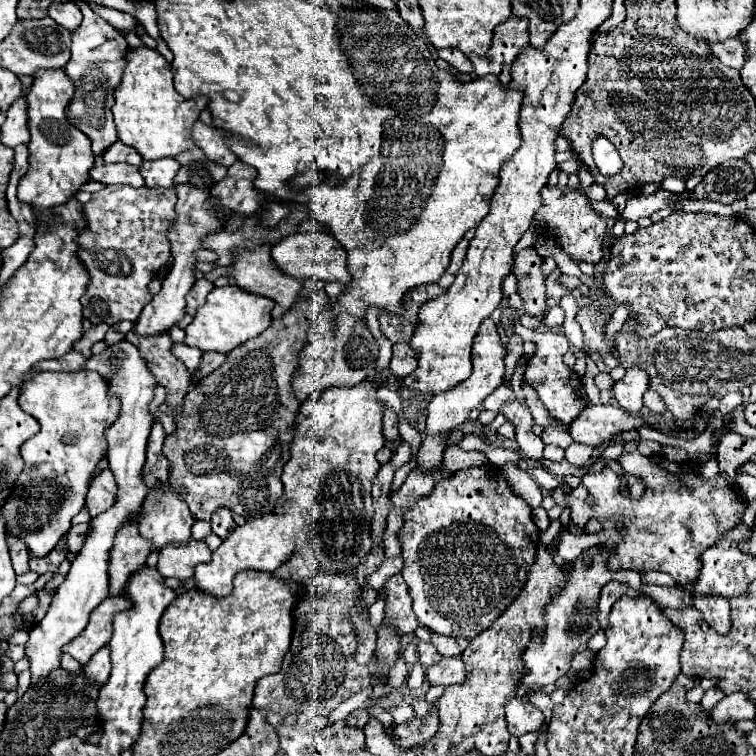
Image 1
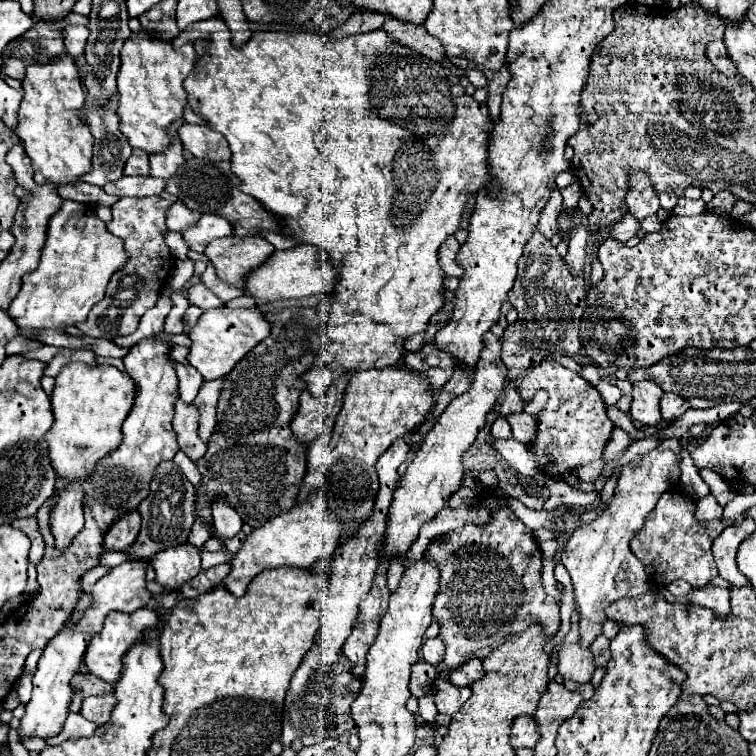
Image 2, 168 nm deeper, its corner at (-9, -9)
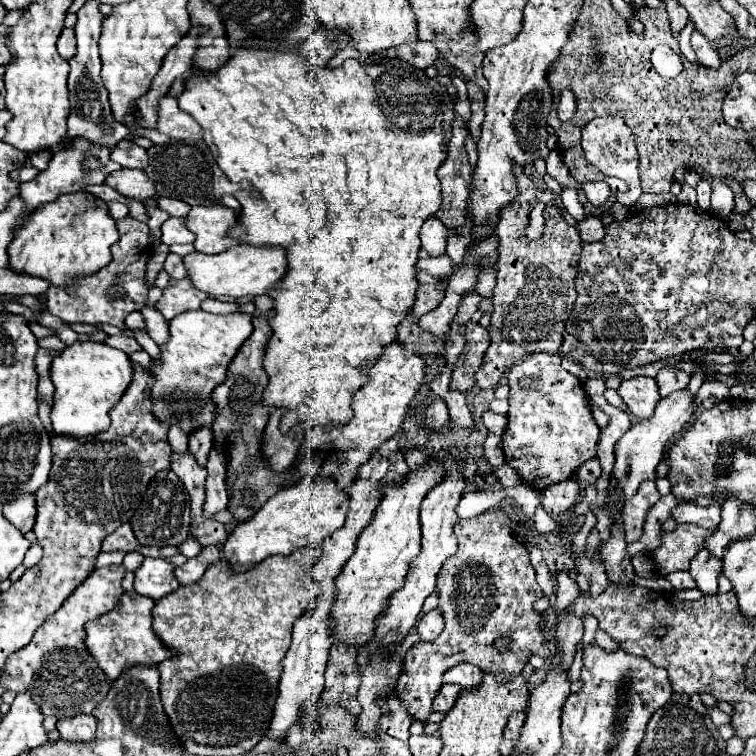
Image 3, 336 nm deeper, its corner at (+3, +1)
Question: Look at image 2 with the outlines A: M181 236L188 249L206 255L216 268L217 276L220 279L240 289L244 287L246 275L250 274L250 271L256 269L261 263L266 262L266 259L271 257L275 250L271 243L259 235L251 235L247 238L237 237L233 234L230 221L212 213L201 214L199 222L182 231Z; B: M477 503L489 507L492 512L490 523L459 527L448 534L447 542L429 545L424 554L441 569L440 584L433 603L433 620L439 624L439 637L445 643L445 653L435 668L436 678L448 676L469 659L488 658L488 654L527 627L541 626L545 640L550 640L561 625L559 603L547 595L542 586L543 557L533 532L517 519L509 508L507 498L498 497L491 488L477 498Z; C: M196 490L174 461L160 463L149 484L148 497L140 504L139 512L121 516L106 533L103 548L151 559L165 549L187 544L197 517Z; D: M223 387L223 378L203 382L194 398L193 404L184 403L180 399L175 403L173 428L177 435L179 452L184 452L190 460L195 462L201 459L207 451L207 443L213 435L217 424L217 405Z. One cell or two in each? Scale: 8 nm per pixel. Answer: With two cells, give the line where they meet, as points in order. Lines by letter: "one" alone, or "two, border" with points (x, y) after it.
A: two, border (233, 234), (214, 238), (205, 247), (203, 252)
B: one
C: two, border (139, 512), (139, 532), (133, 543), (125, 551)
D: two, border (194, 403), (198, 413), (197, 435), (206, 444)

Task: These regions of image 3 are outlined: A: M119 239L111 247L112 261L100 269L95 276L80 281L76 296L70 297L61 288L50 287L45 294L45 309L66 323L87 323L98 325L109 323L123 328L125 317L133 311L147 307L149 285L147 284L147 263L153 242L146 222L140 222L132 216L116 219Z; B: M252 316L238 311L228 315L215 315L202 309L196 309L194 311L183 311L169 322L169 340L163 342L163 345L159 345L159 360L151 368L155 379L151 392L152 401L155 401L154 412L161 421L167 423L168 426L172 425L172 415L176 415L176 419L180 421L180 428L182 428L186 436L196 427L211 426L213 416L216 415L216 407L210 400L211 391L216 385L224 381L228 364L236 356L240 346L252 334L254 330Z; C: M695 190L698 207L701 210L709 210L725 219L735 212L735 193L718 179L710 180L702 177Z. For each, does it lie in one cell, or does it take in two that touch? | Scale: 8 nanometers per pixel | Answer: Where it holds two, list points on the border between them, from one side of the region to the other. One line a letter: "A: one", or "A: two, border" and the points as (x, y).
A: one
B: one
C: two, border (710, 180), (711, 195), (709, 210)

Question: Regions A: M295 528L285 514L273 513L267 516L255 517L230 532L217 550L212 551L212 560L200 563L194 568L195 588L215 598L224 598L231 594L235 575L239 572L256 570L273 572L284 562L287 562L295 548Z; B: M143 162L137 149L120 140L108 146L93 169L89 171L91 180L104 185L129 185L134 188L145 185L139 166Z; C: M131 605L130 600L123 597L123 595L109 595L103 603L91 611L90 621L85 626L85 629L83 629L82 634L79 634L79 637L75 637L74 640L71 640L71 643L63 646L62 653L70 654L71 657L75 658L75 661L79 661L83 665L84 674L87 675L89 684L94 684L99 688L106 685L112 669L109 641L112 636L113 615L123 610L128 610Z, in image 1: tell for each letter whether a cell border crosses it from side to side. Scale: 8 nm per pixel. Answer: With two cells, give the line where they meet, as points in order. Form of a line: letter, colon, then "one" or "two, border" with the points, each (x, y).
A: one
B: two, border (98, 159), (105, 162), (122, 161), (138, 167)
C: two, border (108, 643), (103, 645), (83, 665)

